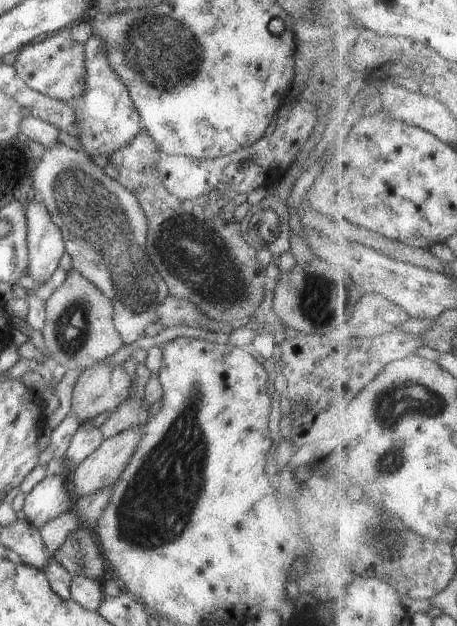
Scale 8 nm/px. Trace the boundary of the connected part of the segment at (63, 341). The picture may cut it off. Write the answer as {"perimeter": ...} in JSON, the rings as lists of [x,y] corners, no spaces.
{"perimeter":[[[72,267],[67,272],[65,282],[58,286],[46,301],[46,322],[41,333],[43,334],[46,350],[52,356],[51,365],[60,365],[67,370],[82,370],[89,366],[94,366],[97,362],[106,361],[108,356],[112,356],[124,344],[120,332],[114,326],[114,306],[100,288],[94,286],[92,282],[81,272]]]}

